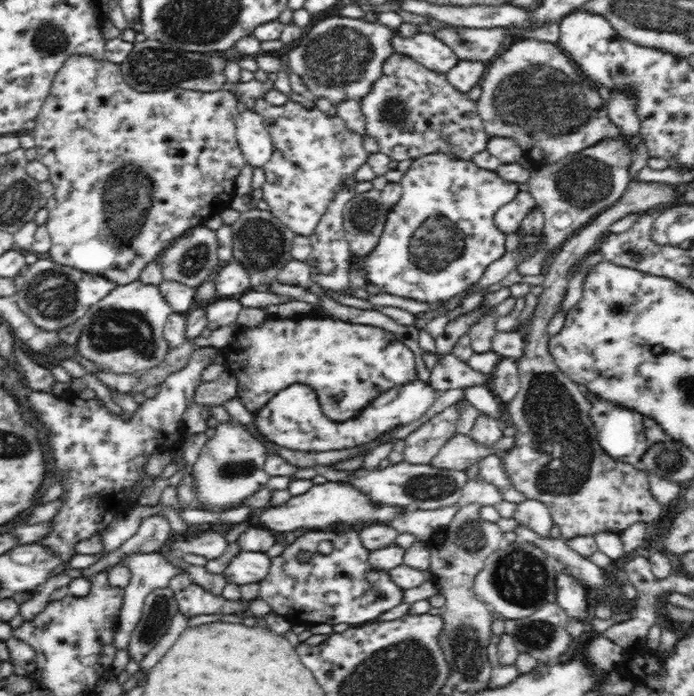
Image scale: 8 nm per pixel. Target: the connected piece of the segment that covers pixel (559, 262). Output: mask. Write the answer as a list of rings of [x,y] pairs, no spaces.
[[[632,182],[626,188],[626,194],[620,196],[620,202],[614,202],[614,206],[608,210],[602,210],[602,214],[592,222],[580,228],[576,236],[570,236],[560,247],[558,252],[549,257],[548,272],[543,280],[543,291],[538,296],[535,307],[535,315],[529,322],[529,327],[525,330],[524,352],[522,358],[513,360],[518,366],[519,380],[521,382],[514,399],[506,404],[506,412],[510,414],[510,425],[516,427],[514,434],[514,446],[509,451],[501,453],[503,467],[507,477],[511,480],[513,487],[522,493],[526,499],[538,500],[546,504],[548,511],[552,515],[553,524],[558,526],[561,538],[571,540],[574,537],[592,536],[598,532],[618,532],[626,530],[628,526],[635,522],[654,522],[662,518],[662,508],[650,491],[648,473],[638,470],[635,465],[627,462],[620,462],[619,459],[612,458],[598,443],[598,435],[595,434],[595,424],[592,423],[591,408],[592,399],[582,386],[576,384],[566,374],[562,373],[552,355],[548,352],[548,322],[552,320],[554,314],[558,312],[562,298],[566,296],[568,280],[573,272],[574,266],[580,263],[596,250],[599,240],[609,232],[610,224],[616,220],[624,218],[627,214],[646,212],[648,208],[656,208],[658,204],[668,204],[674,198],[678,198],[678,190],[660,184],[660,182]]]

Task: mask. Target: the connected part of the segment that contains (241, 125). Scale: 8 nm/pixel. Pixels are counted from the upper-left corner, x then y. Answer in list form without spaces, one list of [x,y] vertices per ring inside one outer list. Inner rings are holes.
[[[247,109],[239,114],[235,135],[250,167],[263,168],[270,161],[274,145],[264,119],[256,111]]]

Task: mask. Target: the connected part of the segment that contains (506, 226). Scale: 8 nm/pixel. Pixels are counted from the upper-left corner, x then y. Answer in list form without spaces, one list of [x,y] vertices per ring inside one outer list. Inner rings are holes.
[[[521,188],[512,202],[508,202],[508,204],[500,208],[500,211],[494,216],[494,222],[505,235],[520,233],[524,216],[534,206],[537,206],[534,197],[528,190]]]

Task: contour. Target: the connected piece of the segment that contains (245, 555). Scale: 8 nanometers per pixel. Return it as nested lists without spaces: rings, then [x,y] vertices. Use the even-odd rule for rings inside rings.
[[[240,550],[224,569],[227,582],[232,584],[252,584],[260,582],[269,571],[271,558],[262,552],[244,552]]]

